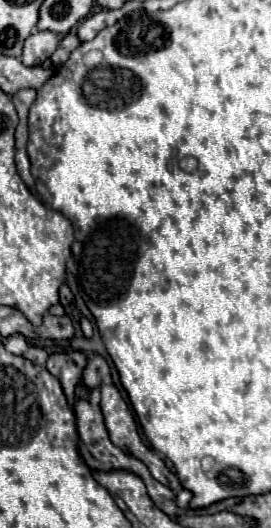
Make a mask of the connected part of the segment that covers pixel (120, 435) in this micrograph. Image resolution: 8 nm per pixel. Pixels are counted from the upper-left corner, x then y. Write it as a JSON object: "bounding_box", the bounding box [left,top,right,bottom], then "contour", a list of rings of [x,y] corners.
{"bounding_box":[100,384,182,492],"contour":[[[102,384],[100,392],[102,392],[100,408],[102,408],[104,422],[106,422],[106,428],[110,432],[110,440],[114,442],[114,446],[118,446],[118,448],[126,450],[126,454],[142,460],[158,482],[162,482],[164,486],[170,486],[174,492],[180,492],[182,486],[180,486],[176,474],[170,472],[166,468],[166,464],[156,456],[156,452],[152,452],[140,440],[134,416],[130,414],[128,404],[120,396],[118,388],[112,384]]]}

